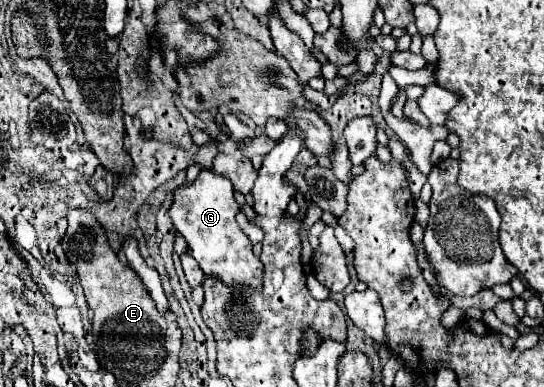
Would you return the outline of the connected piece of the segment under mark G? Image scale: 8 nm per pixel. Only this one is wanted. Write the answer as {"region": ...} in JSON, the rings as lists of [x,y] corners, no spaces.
{"region":[[[202,169],[192,183],[184,183],[172,191],[172,205],[168,213],[176,231],[186,239],[192,257],[198,261],[200,269],[206,275],[218,277],[224,285],[232,289],[246,287],[260,293],[264,269],[260,259],[252,251],[250,239],[236,223],[240,207],[234,201],[232,183],[226,177]]]}

